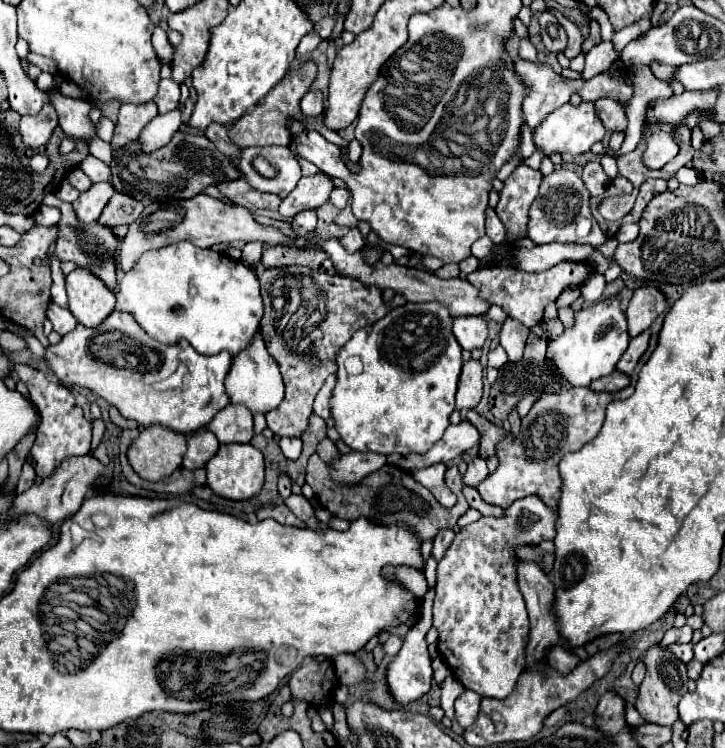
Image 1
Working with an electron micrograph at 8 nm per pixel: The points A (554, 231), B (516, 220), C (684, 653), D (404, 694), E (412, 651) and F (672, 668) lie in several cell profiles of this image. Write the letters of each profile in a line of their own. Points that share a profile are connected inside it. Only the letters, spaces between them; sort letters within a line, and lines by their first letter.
A
B
C
D E
F

